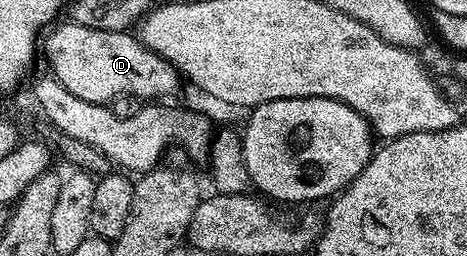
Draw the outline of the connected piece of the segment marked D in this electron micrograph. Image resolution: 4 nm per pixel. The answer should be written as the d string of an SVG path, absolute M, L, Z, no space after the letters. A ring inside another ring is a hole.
M64 20L53 25L47 34L42 42L42 54L48 57L51 77L57 78L62 88L78 96L78 100L101 104L111 104L116 98L125 96L141 100L164 100L182 83L180 71L175 70L165 58L146 48L135 33L95 30Z

